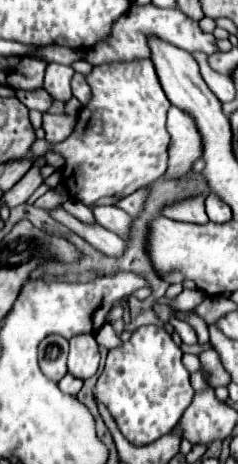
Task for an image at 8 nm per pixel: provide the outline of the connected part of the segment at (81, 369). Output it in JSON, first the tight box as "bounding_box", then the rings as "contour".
{"bounding_box":[68,334,100,380],"contour":[[[78,334],[70,338],[70,354],[68,354],[68,372],[72,376],[80,376],[82,380],[94,376],[98,372],[100,352],[96,338],[92,334]]]}

